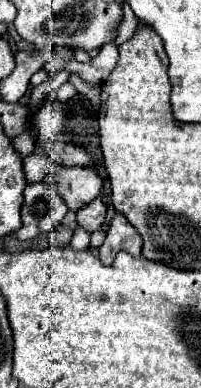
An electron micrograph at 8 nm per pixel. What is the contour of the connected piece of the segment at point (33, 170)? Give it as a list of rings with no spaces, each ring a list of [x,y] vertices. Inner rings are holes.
[[[31,154],[31,156],[23,158],[23,168],[25,168],[27,184],[35,184],[35,182],[41,182],[43,176],[49,172],[51,160],[47,160],[39,154]]]

